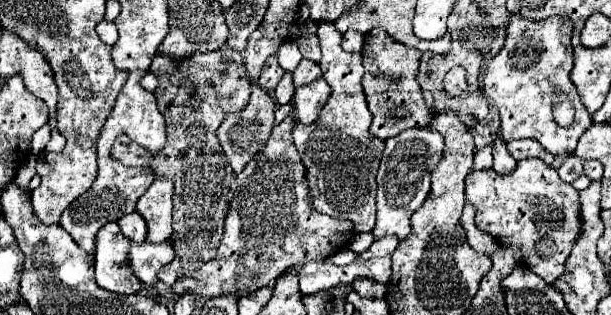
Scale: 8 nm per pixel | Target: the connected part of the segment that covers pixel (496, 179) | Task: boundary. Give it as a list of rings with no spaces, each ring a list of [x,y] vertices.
[[[538,158],[520,160],[516,168],[502,176],[494,170],[470,172],[466,178],[466,198],[478,210],[476,226],[492,234],[500,244],[520,248],[520,264],[554,284],[564,272],[566,258],[580,232],[578,190],[560,180],[558,172]]]

